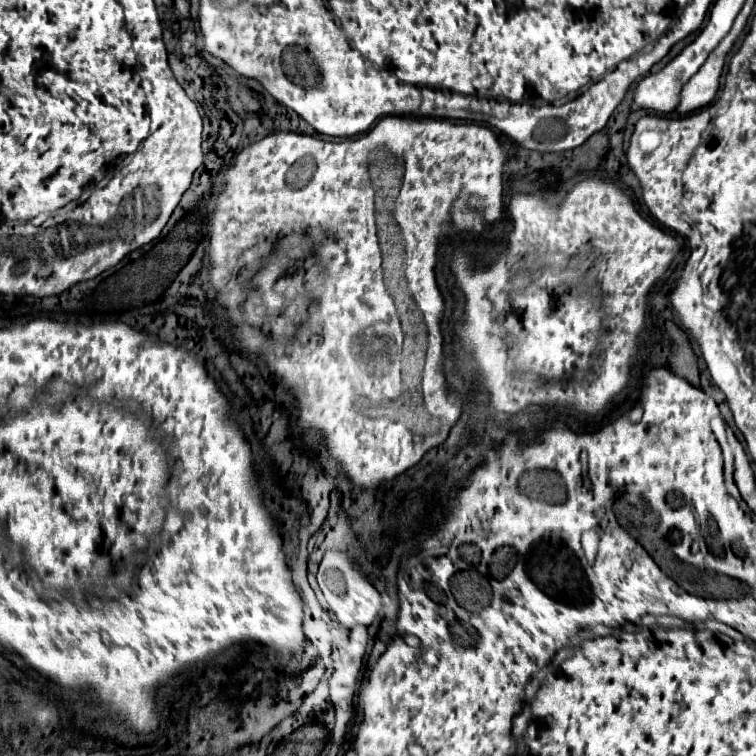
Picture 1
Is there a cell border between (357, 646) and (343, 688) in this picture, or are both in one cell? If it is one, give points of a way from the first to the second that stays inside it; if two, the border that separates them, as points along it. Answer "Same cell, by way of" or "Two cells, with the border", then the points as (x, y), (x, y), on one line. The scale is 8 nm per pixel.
Same cell, by way of (349, 690)

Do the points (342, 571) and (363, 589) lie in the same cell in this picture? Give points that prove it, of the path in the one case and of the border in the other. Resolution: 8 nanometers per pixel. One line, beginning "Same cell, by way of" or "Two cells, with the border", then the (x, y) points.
Same cell, by way of (351, 581)

